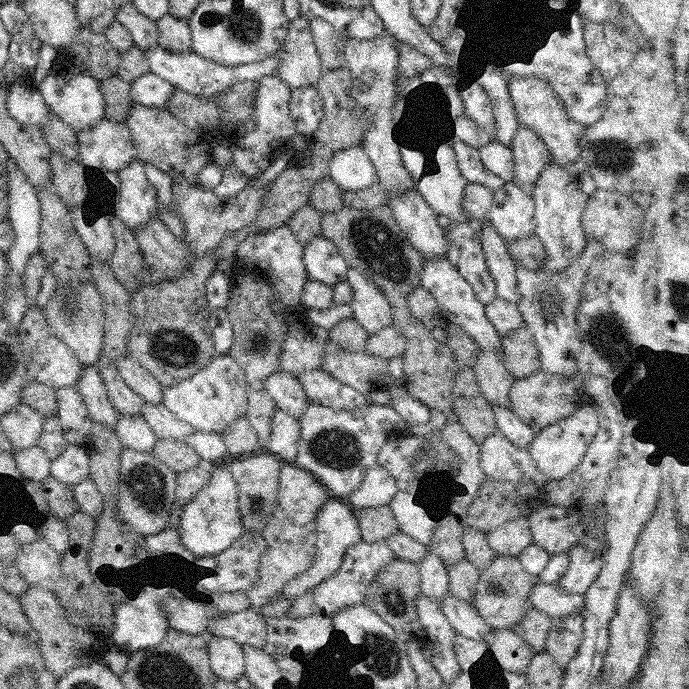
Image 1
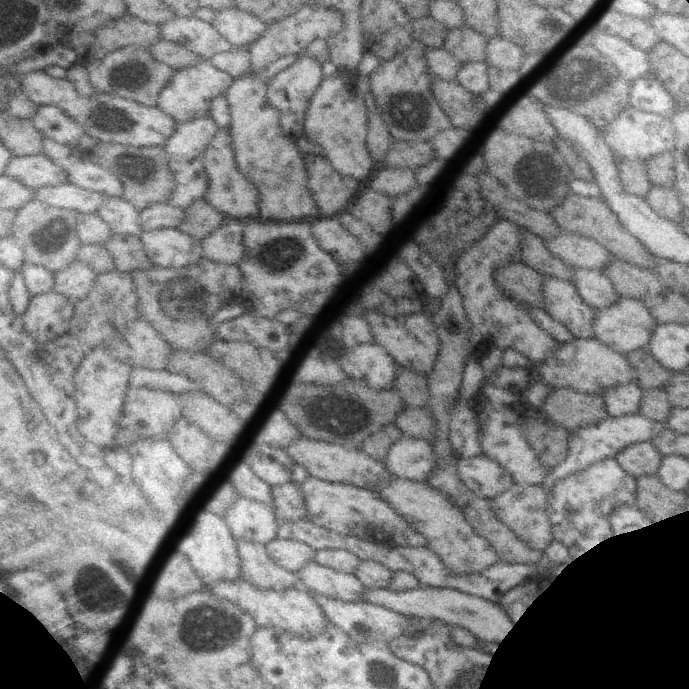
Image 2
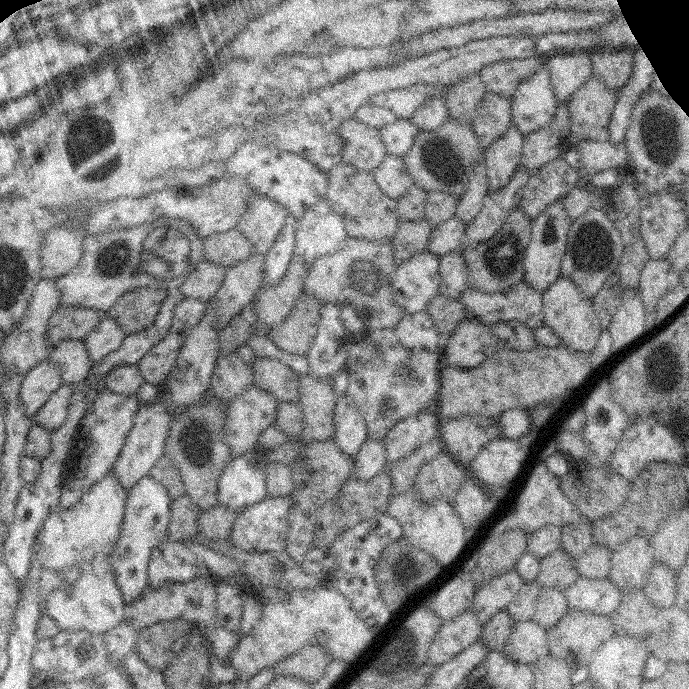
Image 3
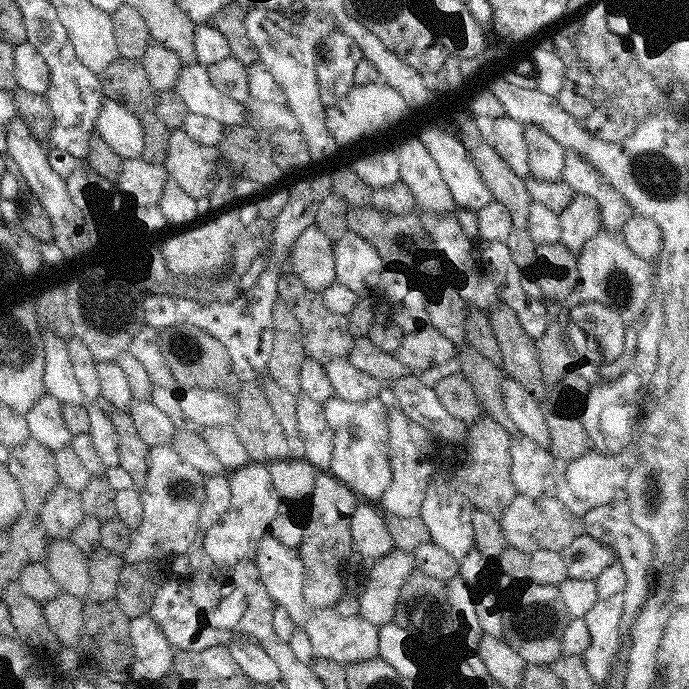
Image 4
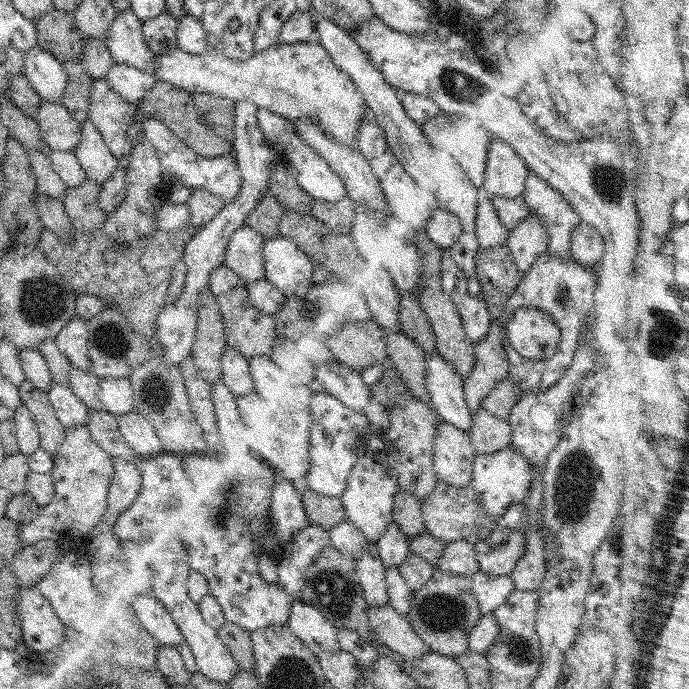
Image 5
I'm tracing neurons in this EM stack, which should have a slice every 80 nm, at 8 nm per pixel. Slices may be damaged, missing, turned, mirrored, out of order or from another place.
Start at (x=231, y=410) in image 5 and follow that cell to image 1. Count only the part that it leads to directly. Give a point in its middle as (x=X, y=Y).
(x=285, y=439)

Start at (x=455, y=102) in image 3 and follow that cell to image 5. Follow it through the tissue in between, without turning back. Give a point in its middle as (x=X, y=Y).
(x=477, y=669)

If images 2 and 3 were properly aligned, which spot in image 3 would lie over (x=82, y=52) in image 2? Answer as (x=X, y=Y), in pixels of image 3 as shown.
(x=620, y=206)

